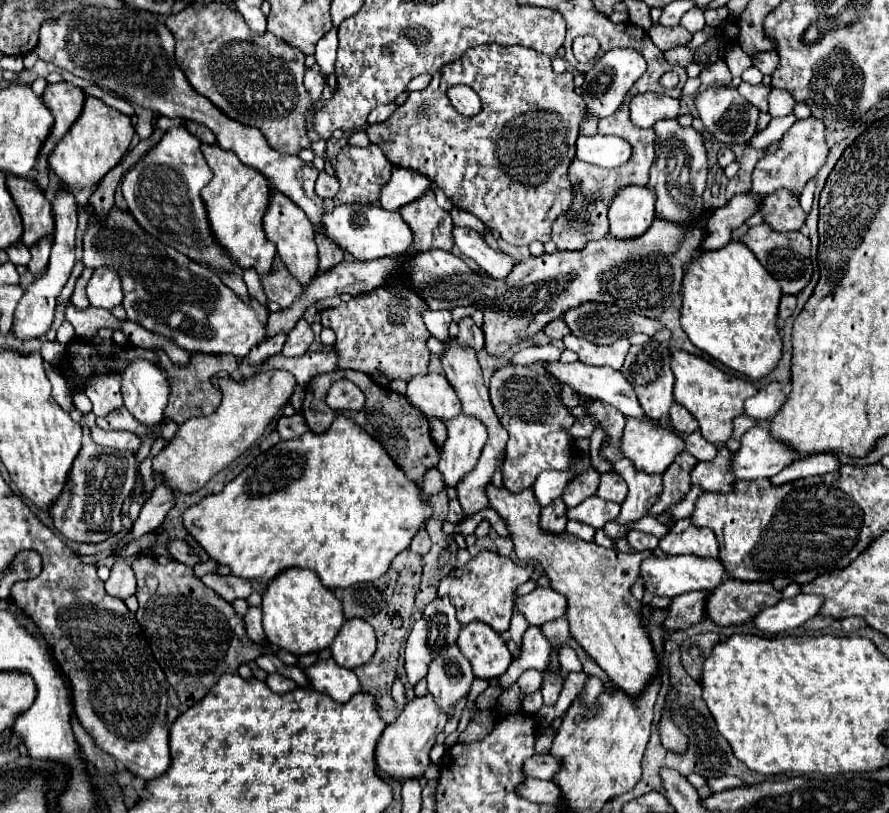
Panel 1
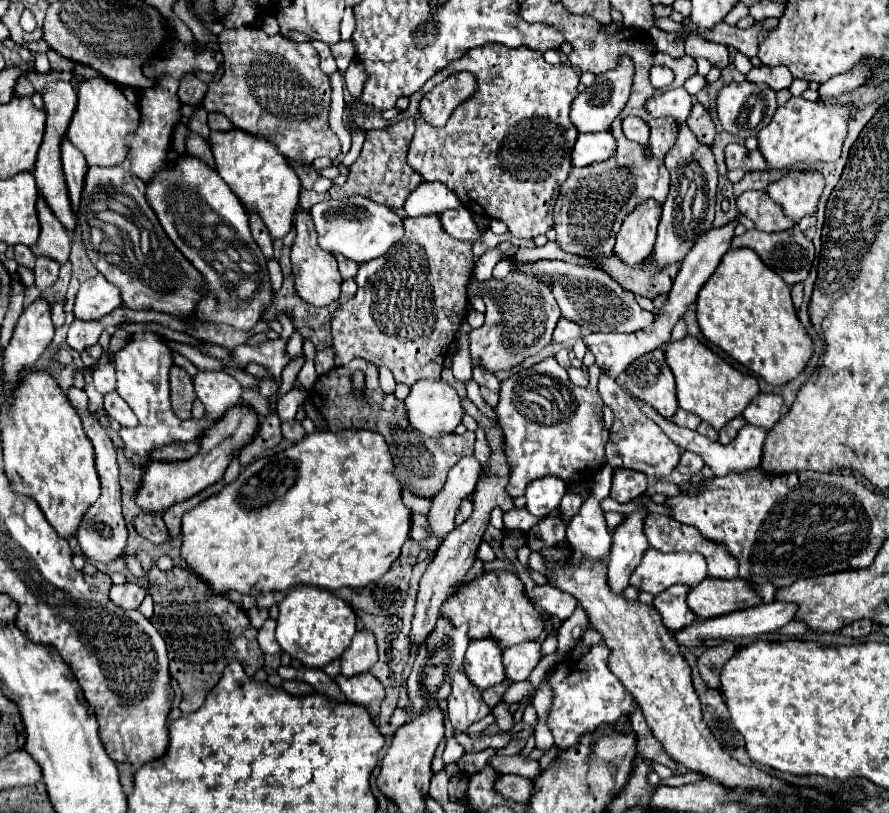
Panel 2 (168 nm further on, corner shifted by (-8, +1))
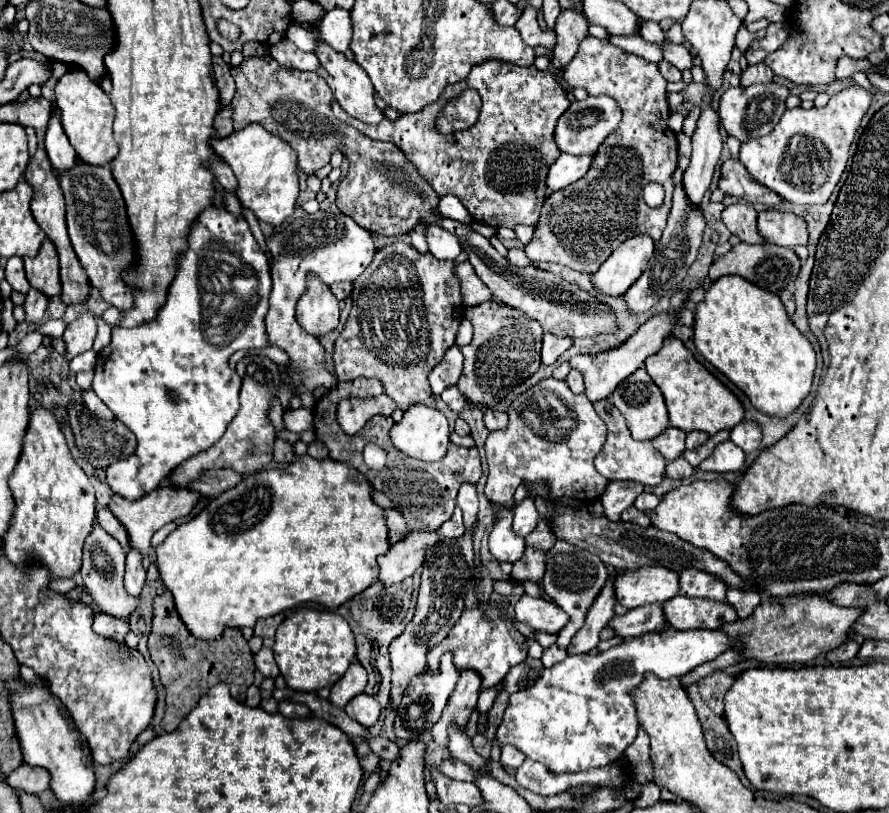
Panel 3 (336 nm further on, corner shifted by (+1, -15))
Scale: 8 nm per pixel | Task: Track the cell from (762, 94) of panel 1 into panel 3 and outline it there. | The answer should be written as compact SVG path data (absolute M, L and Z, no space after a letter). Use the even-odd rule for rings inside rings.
M760 62L760 64L756 64L756 66L748 66L748 68L742 72L740 84L742 84L742 86L752 86L752 84L768 84L768 82L772 82L772 78L774 78L772 70Z

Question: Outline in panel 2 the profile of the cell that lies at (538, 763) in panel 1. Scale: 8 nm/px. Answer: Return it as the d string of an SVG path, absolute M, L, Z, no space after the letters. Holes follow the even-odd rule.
M493 754L487 762L489 762L489 766L493 766L501 774L517 774L517 776L523 776L523 778L529 778L529 780L539 776L539 762L531 760L527 756Z

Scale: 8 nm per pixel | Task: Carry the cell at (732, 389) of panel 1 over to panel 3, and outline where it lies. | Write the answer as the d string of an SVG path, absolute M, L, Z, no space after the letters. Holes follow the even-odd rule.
M666 338L660 352L646 358L644 368L662 390L670 414L670 424L674 428L680 428L684 432L698 430L714 436L724 428L734 428L744 418L744 408L740 400L718 378L714 378L678 338Z

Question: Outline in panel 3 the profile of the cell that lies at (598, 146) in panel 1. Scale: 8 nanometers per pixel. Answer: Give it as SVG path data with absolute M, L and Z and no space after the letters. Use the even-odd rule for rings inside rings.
M560 154L558 160L550 166L548 180L546 180L548 190L554 192L554 190L566 188L572 182L580 180L588 172L588 168L592 166L592 160L594 160L594 156L568 156L568 154Z

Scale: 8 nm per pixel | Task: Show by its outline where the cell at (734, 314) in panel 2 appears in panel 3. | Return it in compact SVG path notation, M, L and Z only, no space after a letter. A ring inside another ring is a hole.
M724 276L720 280L714 280L712 286L706 290L704 300L696 304L694 344L696 350L724 376L728 376L728 380L734 382L750 398L754 408L764 414L788 416L798 408L798 404L810 392L812 376L816 368L816 354L810 342L790 322L778 294L764 292L754 284L740 280L740 276Z

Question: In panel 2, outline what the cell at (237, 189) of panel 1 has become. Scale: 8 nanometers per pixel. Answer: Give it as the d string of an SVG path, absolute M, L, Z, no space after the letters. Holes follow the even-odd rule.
M241 128L211 132L211 150L217 162L219 176L239 196L247 210L255 210L261 214L273 240L283 238L291 230L301 192L301 180L291 162L267 138L249 134Z

